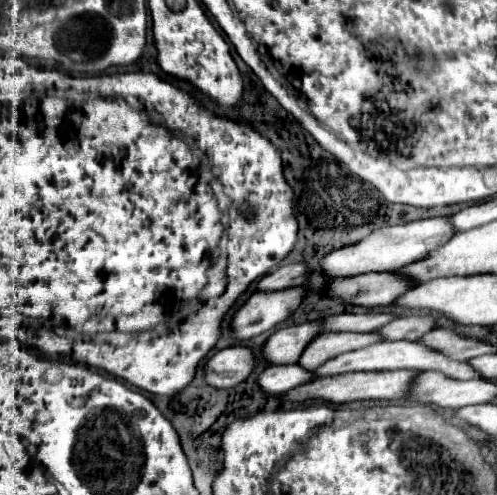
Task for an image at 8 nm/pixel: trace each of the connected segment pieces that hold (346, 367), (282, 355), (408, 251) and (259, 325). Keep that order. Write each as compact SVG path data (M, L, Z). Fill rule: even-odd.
M381 341L357 351L349 351L343 353L341 357L329 359L327 363L323 363L319 369L315 369L319 373L319 377L327 377L327 375L339 375L339 373L349 373L349 371L393 371L393 369L419 369L419 371L441 371L453 379L477 379L481 375L477 375L477 369L473 369L469 365L469 361L453 361L451 357L445 357L443 353L437 353L435 349L427 349L417 341Z
M309 321L303 325L293 325L293 327L283 327L277 333L273 333L265 347L263 347L263 355L267 361L271 361L273 365L283 365L283 363L297 363L301 353L305 351L305 345L309 345L309 341L313 341L313 337L317 337L321 333L321 325L323 321Z
M431 217L431 219L419 219L397 227L383 227L373 231L369 237L359 241L357 245L343 247L339 251L333 251L323 259L323 271L331 277L353 277L361 273L371 271L397 271L403 265L411 265L413 261L419 261L421 257L427 257L433 253L433 249L439 249L453 237L455 229L449 225L449 217Z
M299 285L253 293L247 303L233 315L233 335L239 341L245 341L273 329L277 323L283 323L301 307L307 291L307 285Z

